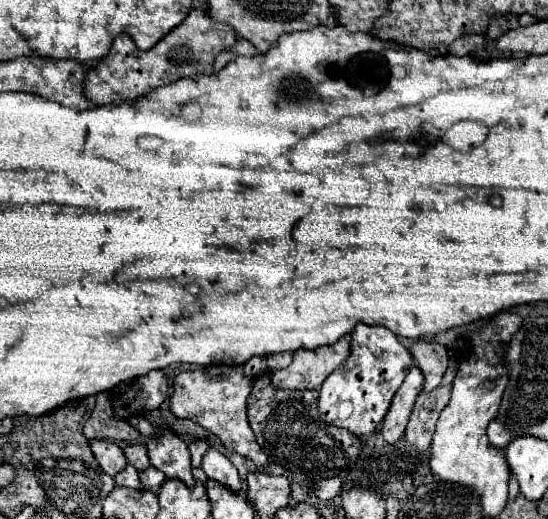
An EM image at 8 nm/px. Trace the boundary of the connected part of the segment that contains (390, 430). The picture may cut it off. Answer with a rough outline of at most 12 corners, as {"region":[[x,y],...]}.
{"region":[[410,368],[382,422],[388,444],[402,438],[416,396],[420,368]]}

